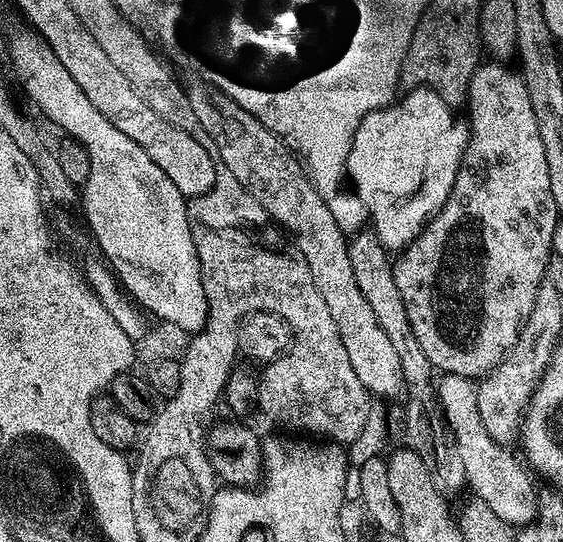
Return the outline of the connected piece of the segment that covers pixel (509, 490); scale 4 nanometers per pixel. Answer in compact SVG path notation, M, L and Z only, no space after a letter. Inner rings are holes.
M441 374L435 382L435 393L441 414L453 433L453 439L457 441L465 480L468 489L473 489L472 497L483 500L483 504L489 505L491 512L495 512L495 516L509 526L528 526L537 516L538 487L533 486L529 479L530 471L523 465L522 459L518 455L517 459L512 449L500 446L491 440L491 436L487 436L487 428L483 428L483 420L479 417L477 382L458 374Z

